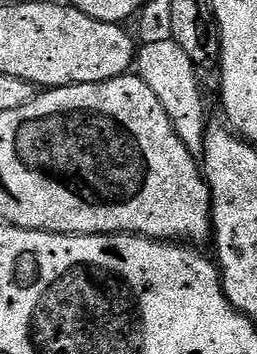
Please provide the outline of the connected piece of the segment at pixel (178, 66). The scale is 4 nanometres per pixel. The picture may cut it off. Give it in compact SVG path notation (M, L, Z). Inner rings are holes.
M173 39L142 44L136 52L135 71L145 85L152 88L187 149L194 155L200 154L207 130L205 103L197 79L198 70L189 55Z

